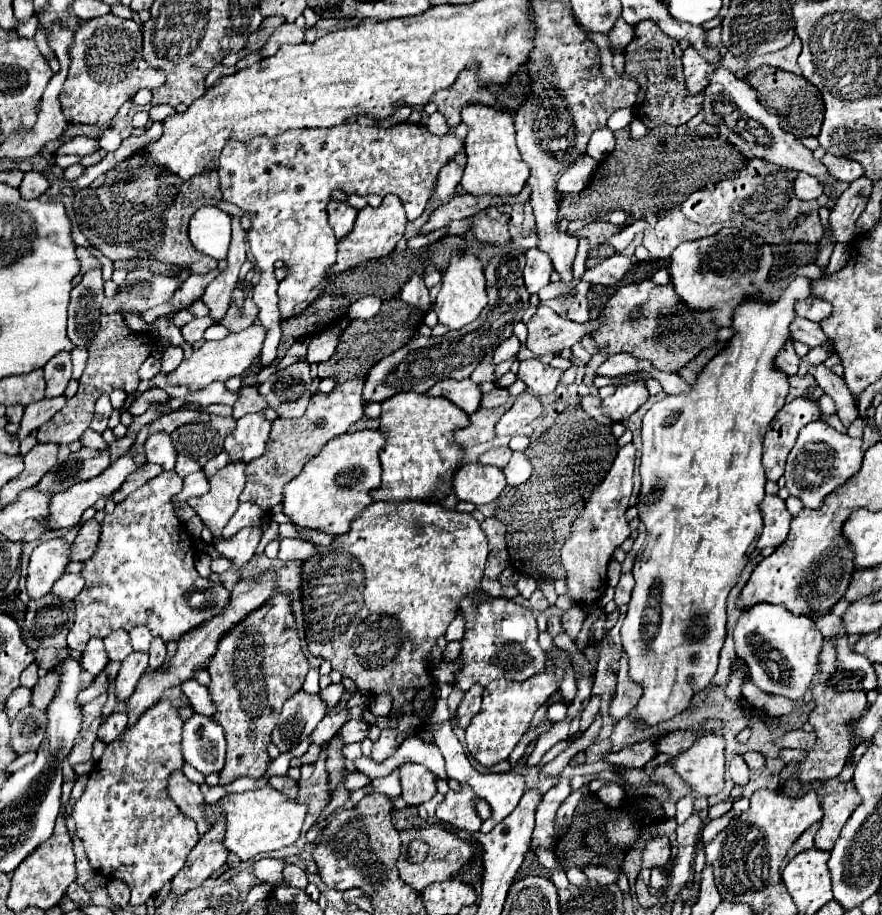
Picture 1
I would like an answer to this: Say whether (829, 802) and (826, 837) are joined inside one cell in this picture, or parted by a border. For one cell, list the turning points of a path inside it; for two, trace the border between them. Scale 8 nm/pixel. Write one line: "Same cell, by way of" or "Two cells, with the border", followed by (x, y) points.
Same cell, by way of (826, 820)

